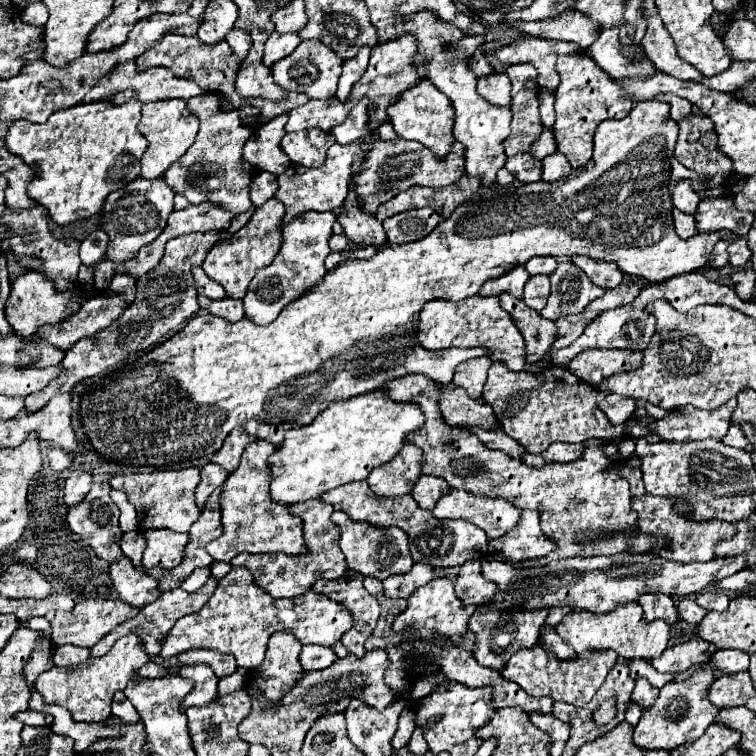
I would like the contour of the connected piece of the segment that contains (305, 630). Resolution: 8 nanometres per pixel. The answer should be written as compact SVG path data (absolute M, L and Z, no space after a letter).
M232 568L224 578L220 578L218 588L200 612L188 614L172 626L160 656L170 658L184 650L204 648L232 654L238 668L254 670L264 660L270 634L278 630L296 636L300 644L332 646L342 638L344 632L348 632L348 628L352 628L352 614L328 596L308 590L298 598L274 598L268 596L264 588L254 584L252 574L246 568Z

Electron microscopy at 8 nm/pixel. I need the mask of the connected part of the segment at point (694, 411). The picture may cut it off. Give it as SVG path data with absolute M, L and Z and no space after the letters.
M736 398L728 400L720 408L700 410L692 406L680 406L668 412L664 418L652 418L652 434L668 442L690 442L716 438L722 440L730 426L730 416L736 408Z

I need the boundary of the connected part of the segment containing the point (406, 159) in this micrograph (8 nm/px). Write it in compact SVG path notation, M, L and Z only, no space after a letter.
M394 138L394 140L376 140L374 148L366 154L366 162L360 168L360 174L356 176L356 192L362 202L362 208L370 214L376 214L378 204L394 198L398 192L410 188L410 186L430 186L430 188L444 188L448 184L454 184L464 174L464 148L460 148L460 142L454 140L452 152L440 160L432 156L430 148L424 148L420 142Z

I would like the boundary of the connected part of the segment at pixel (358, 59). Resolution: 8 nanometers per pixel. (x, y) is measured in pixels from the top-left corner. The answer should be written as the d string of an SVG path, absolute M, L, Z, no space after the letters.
M360 48L360 52L352 58L352 60L346 60L344 62L344 72L340 76L340 82L338 82L338 92L336 96L340 100L344 100L352 88L352 84L356 80L360 80L360 76L364 74L366 66L368 66L368 58L370 58L370 50L372 48Z

